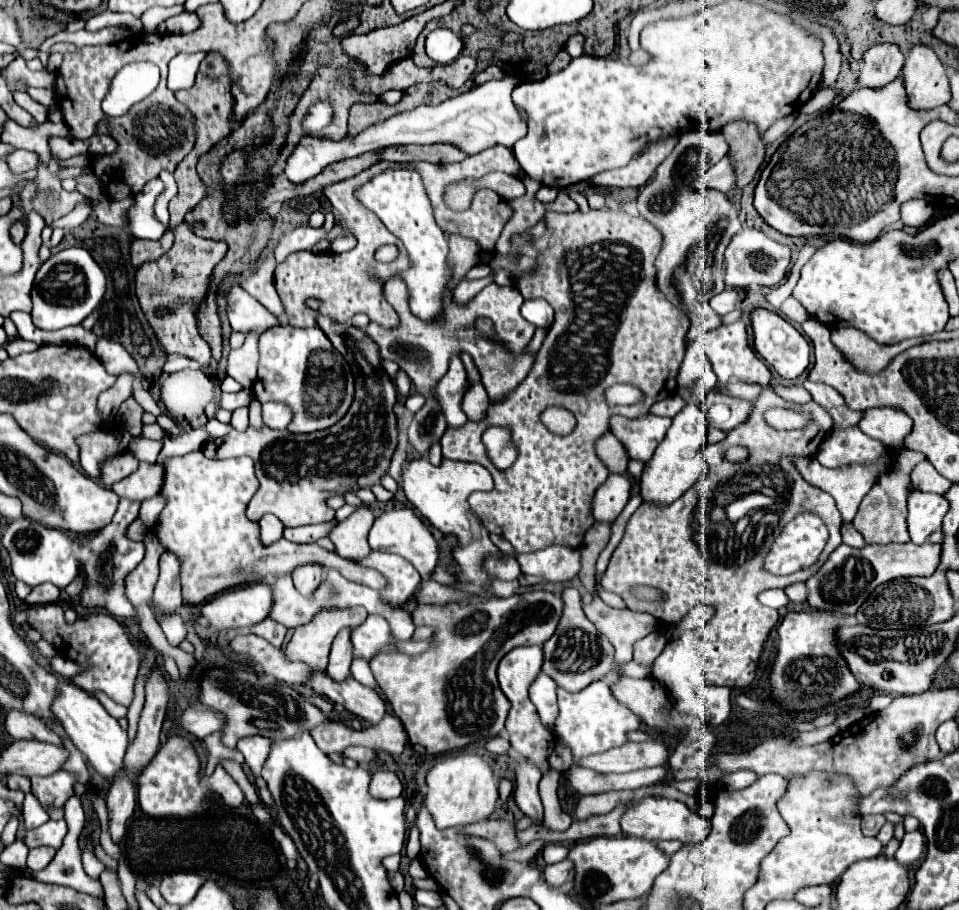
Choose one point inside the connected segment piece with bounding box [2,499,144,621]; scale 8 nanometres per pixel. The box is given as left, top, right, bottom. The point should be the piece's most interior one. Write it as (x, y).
(39, 555)

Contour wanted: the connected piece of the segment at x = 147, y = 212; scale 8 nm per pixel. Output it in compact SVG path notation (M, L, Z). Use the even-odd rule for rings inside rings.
M152 179L144 185L144 189L136 195L136 203L128 213L128 231L138 239L160 239L166 231L154 217L154 199L164 191L164 183L160 179Z

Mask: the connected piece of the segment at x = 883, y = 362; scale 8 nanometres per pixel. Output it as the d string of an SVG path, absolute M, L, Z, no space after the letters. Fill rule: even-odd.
M834 327L832 341L848 361L852 361L858 369L868 373L882 371L892 357L896 357L912 345L922 343L922 339L908 339L894 345L880 345L874 339L864 337L864 333L856 331L854 327Z

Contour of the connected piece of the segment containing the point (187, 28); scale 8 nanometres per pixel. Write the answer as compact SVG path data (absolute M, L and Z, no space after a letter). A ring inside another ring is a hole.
M180 13L176 17L170 17L166 19L162 25L160 25L160 31L162 33L190 33L190 31L196 31L196 27L200 25L200 17L196 13Z

